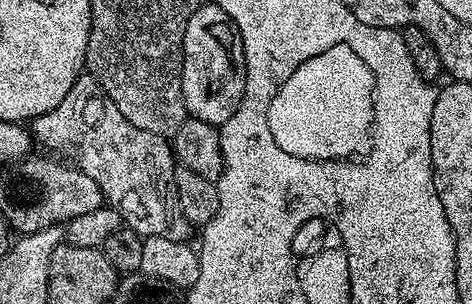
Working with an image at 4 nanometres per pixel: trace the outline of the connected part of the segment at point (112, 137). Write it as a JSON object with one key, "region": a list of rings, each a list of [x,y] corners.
{"region":[[[81,73],[74,88],[70,88],[70,92],[66,92],[66,100],[62,100],[62,104],[58,104],[58,108],[33,118],[30,123],[30,133],[39,145],[41,142],[48,149],[45,151],[56,152],[52,150],[64,149],[69,154],[67,157],[79,166],[82,172],[86,172],[86,176],[90,176],[94,180],[94,184],[98,184],[98,188],[102,188],[105,203],[118,211],[123,225],[127,229],[132,230],[143,239],[154,236],[162,236],[179,242],[191,239],[194,227],[183,213],[174,209],[174,202],[170,197],[170,191],[176,181],[178,163],[169,139],[162,134],[134,128],[134,124],[130,124],[130,120],[126,120],[126,116],[122,116],[122,112],[118,112],[118,104],[114,104],[114,100],[108,98],[108,93],[102,88],[100,81],[93,78],[91,74]]]}

